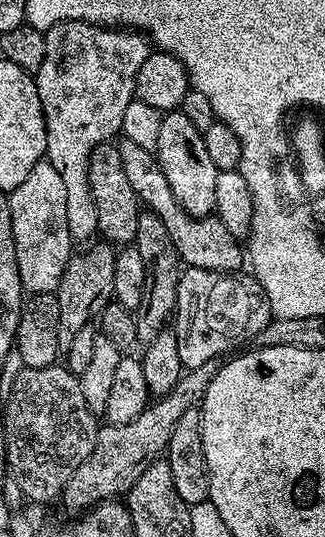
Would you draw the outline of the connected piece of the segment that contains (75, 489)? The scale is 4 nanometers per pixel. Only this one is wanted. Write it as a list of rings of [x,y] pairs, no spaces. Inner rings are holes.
[[[209,360],[204,362],[204,366],[196,366],[183,371],[180,382],[176,382],[176,386],[172,388],[170,393],[147,403],[145,410],[136,418],[132,418],[132,422],[124,422],[123,424],[103,423],[96,434],[96,446],[92,446],[92,454],[88,454],[88,458],[84,458],[84,462],[80,462],[76,474],[72,474],[72,478],[68,478],[66,488],[60,497],[60,504],[63,504],[70,512],[78,512],[74,514],[85,514],[96,504],[125,497],[136,482],[136,478],[140,478],[140,474],[144,474],[144,470],[148,470],[148,466],[165,453],[168,442],[172,438],[172,430],[176,426],[176,422],[180,422],[180,414],[184,414],[184,410],[198,408],[201,405],[208,386],[214,375],[217,374],[219,367],[218,360]]]

